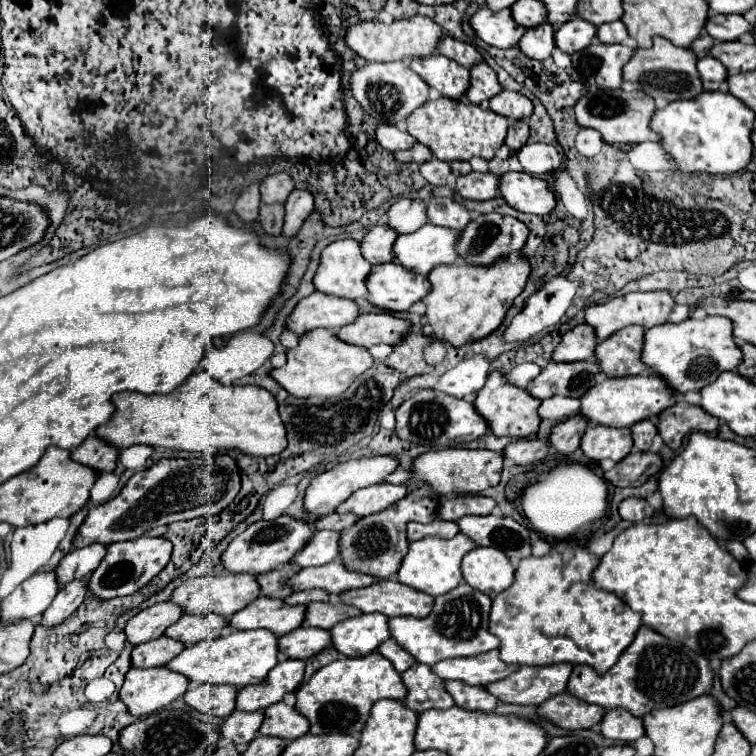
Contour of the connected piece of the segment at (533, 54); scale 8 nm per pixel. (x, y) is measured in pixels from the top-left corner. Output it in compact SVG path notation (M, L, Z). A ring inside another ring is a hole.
M540 25L540 27L532 27L524 33L524 37L518 43L520 51L524 51L524 55L528 55L530 59L548 59L554 51L554 29L552 25Z

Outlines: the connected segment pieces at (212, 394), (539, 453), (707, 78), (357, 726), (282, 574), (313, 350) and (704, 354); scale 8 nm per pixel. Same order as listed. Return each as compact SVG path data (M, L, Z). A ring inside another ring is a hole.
M206 371L192 373L178 389L166 395L118 393L112 401L116 413L96 429L96 435L118 449L130 445L154 445L192 453L240 449L250 455L268 457L284 451L288 445L284 423L270 391L256 385L226 387L216 383Z
M516 439L504 451L504 457L516 465L532 465L548 455L548 441L542 439Z
M704 57L698 61L698 71L706 91L720 91L728 79L728 69L714 57Z
M374 651L366 657L336 659L330 665L316 671L308 683L296 689L296 711L310 721L308 733L312 735L342 733L358 737L374 701L402 701L404 693L406 689L400 679L400 673L392 667L392 663L386 657Z
M286 563L286 565L280 565L276 567L274 571L270 573L264 573L264 575L258 575L256 581L260 585L260 593L264 597L276 597L276 599L284 599L288 593L292 593L292 589L286 585L286 581L298 573L298 565L292 565L292 563Z
M314 329L300 337L298 347L288 349L286 365L274 369L270 375L294 397L336 397L344 393L358 375L372 367L372 363L374 359L366 347L356 347L340 341L334 329Z
M704 317L704 319L686 319L682 323L656 325L646 329L644 363L660 375L676 395L688 391L698 391L708 383L716 381L720 373L732 371L742 363L742 351L732 339L732 323L726 317Z

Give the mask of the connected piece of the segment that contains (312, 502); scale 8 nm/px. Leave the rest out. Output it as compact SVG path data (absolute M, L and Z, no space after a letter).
M362 457L362 459L348 459L348 461L342 461L338 463L336 467L332 467L330 471L324 471L320 475L316 475L306 493L304 493L304 511L316 519L316 517L324 517L328 513L334 513L334 509L346 501L354 491L362 489L362 487L368 487L368 485L376 485L376 483L382 483L384 477L388 473L392 473L394 469L398 467L398 461L394 457Z

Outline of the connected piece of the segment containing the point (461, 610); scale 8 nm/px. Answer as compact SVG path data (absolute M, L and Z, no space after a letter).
M460 583L456 589L438 595L434 599L430 615L418 617L392 617L388 619L390 637L406 649L416 661L432 665L448 657L474 657L486 651L498 649L500 641L488 633L490 597L472 589L468 583Z

